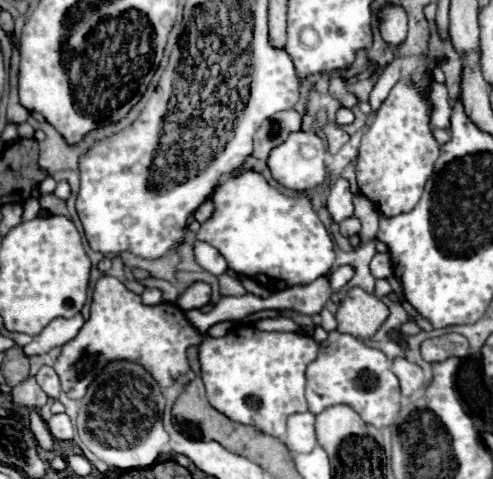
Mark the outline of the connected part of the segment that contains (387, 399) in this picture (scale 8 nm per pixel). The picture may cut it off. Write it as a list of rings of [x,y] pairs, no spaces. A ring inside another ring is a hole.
[[[332,331],[328,333],[328,339],[324,343],[320,343],[320,353],[318,357],[308,365],[306,369],[306,399],[310,405],[310,411],[314,415],[322,413],[324,409],[332,407],[332,405],[350,405],[352,409],[356,409],[356,413],[370,425],[374,427],[384,427],[396,421],[398,413],[400,413],[400,387],[398,387],[398,379],[392,373],[392,361],[386,359],[386,355],[378,349],[368,347],[362,339],[352,337],[352,335],[344,335],[340,331]]]

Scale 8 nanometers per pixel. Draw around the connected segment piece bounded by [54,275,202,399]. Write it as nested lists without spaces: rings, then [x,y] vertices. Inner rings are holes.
[[[104,275],[98,279],[92,293],[90,319],[82,325],[80,333],[62,347],[54,371],[60,377],[62,391],[72,399],[84,397],[92,377],[112,359],[142,363],[162,387],[170,387],[178,377],[190,371],[186,349],[198,345],[200,339],[202,335],[186,321],[186,313],[178,305],[144,305],[142,297],[130,291],[120,279]]]

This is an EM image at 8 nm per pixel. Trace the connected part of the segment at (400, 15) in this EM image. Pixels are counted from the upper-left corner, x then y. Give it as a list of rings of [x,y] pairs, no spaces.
[[[388,3],[378,11],[382,39],[390,45],[400,45],[406,39],[406,11],[398,3]]]

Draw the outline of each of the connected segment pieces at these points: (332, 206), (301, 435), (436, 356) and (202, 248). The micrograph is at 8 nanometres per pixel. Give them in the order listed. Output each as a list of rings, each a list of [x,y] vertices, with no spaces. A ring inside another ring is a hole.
[[[336,179],[336,183],[330,189],[328,203],[326,203],[328,213],[336,223],[342,223],[344,219],[354,215],[354,205],[352,205],[352,193],[350,185],[346,179]]]
[[[310,411],[294,413],[292,417],[288,417],[288,431],[284,435],[284,443],[292,451],[294,463],[298,456],[308,454],[320,446],[314,433],[314,415]]]
[[[446,333],[434,339],[426,339],[420,345],[422,357],[428,363],[440,363],[446,361],[448,357],[466,357],[468,355],[468,341],[466,337],[458,335],[458,333]]]
[[[196,241],[196,243],[194,243],[194,259],[196,259],[196,263],[198,263],[202,269],[206,269],[208,273],[212,273],[212,275],[216,275],[216,277],[228,271],[226,259],[224,259],[212,245],[208,245],[208,243],[204,243],[204,241]]]

